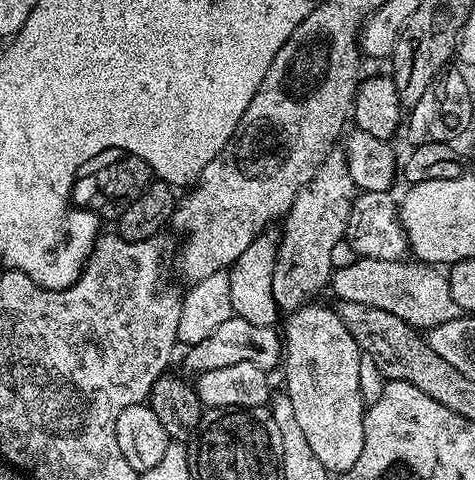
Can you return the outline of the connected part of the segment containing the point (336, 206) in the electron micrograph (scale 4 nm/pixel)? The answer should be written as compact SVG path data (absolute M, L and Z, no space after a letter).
M335 149L320 169L316 169L310 184L296 197L280 227L281 243L272 274L272 295L283 312L289 313L309 304L315 298L313 295L325 283L327 286L331 282L336 267L334 250L346 238L346 222L359 194L352 173L348 173L345 154Z

